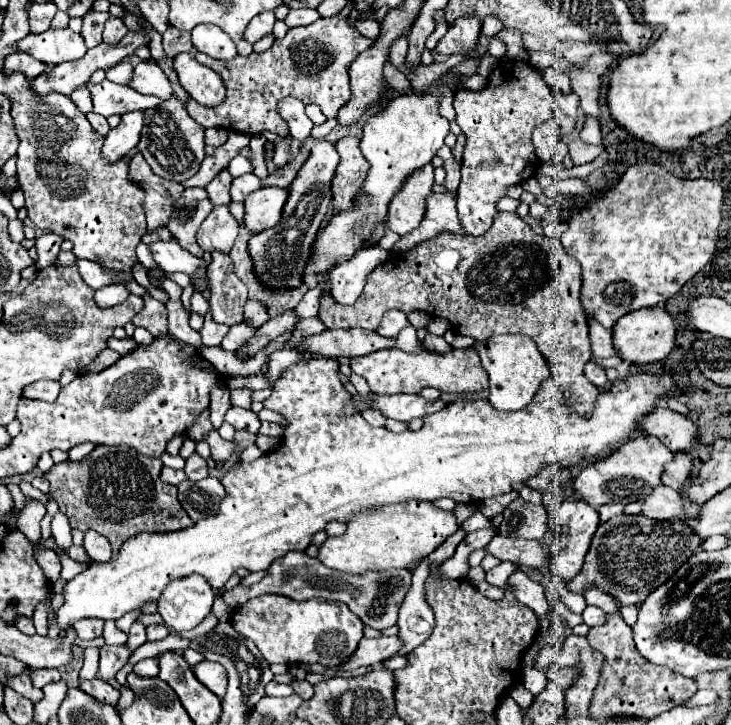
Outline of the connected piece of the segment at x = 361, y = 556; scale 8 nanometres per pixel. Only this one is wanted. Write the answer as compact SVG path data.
M404 501L396 505L382 505L370 511L360 511L346 525L348 529L344 535L328 537L320 545L318 561L322 561L330 569L350 575L406 567L408 563L430 555L446 541L448 535L458 529L458 523L450 511L442 511L426 501Z

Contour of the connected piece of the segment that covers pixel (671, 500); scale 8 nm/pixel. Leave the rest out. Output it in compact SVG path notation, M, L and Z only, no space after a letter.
M658 485L654 493L646 495L642 501L640 515L654 521L668 521L682 515L682 495L666 485Z

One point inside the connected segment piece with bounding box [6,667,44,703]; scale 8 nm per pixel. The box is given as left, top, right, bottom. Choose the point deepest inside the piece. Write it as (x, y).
(22, 684)

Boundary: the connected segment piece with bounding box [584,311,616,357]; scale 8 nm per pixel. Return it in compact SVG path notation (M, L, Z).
M584 311L588 317L588 327L590 327L590 343L592 343L592 353L594 357L612 357L616 355L614 345L612 345L612 333L608 329L604 329L598 321L594 321L594 317Z

